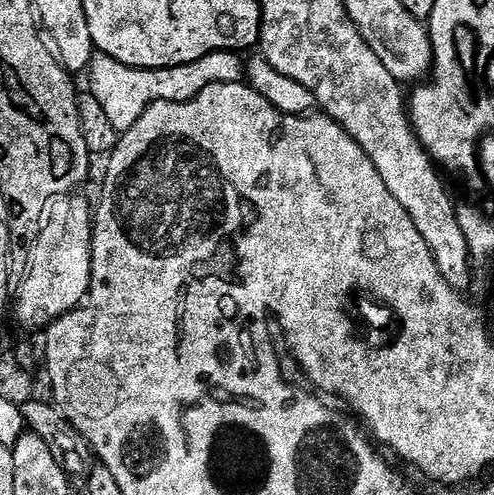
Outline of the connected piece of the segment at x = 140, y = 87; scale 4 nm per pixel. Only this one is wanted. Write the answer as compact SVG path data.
M217 50L214 54L203 56L191 64L172 66L162 70L140 70L134 66L123 64L111 56L100 52L94 53L89 61L87 77L89 77L88 93L99 102L103 111L118 132L124 132L147 112L147 108L156 102L189 102L203 88L211 84L231 84L242 81L247 74L247 66L242 55L232 50Z

